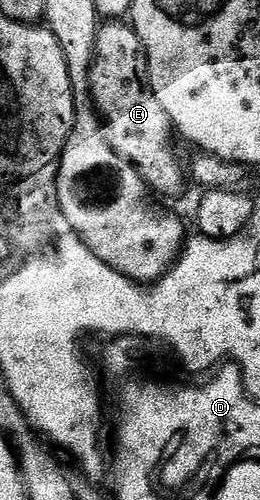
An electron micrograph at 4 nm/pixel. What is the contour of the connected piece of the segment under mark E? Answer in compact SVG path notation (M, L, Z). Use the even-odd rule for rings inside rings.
M102 22L94 51L93 72L89 79L93 83L93 97L97 101L96 110L103 120L103 130L115 151L140 169L141 176L156 194L157 191L161 195L183 194L185 179L187 183L187 163L186 160L181 160L181 155L177 152L177 143L173 140L173 122L167 109L163 109L163 101L159 101L159 93L155 93L155 85L151 85L149 54L132 22Z

